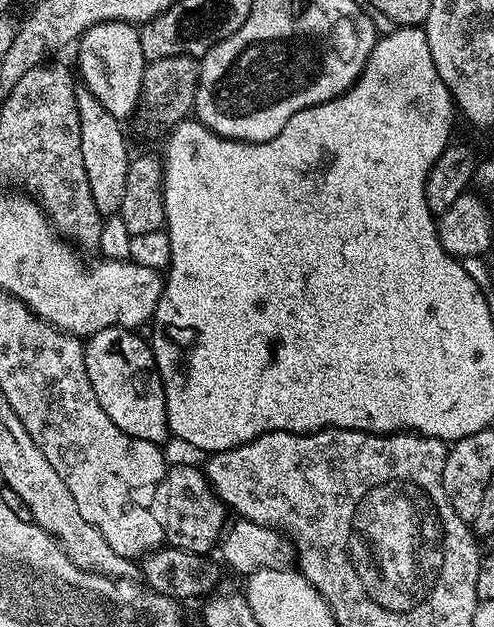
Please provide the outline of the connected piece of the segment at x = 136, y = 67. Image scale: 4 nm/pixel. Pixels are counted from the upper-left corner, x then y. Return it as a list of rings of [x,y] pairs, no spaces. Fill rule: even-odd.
[[[103,22],[94,28],[87,30],[81,36],[78,43],[80,49],[80,74],[84,77],[83,85],[90,92],[94,92],[94,96],[98,96],[98,100],[102,100],[102,108],[106,108],[106,112],[115,114],[117,118],[127,119],[127,114],[136,114],[140,104],[140,93],[144,90],[144,68],[146,59],[142,52],[142,44],[140,43],[140,31],[133,23],[130,22]]]

